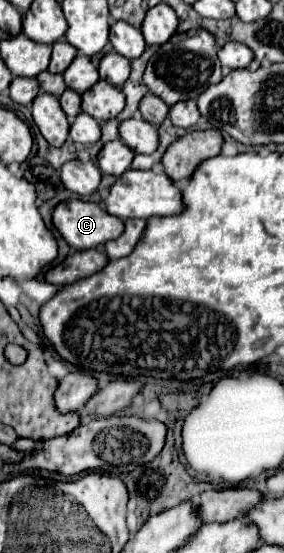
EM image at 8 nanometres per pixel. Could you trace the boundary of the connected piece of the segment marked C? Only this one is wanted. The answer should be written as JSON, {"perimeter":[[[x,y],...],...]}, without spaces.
{"perimeter":[[[67,200],[53,210],[53,224],[77,250],[89,250],[103,246],[111,238],[123,234],[123,220],[111,216],[95,202]]]}

